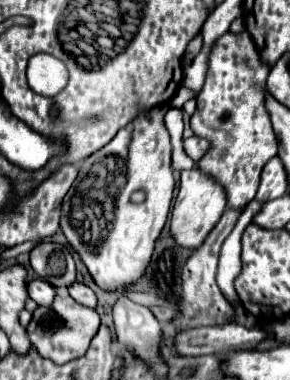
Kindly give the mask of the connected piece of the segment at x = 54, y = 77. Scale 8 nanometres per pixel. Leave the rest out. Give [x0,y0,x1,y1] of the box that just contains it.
[28,53,68,97]

